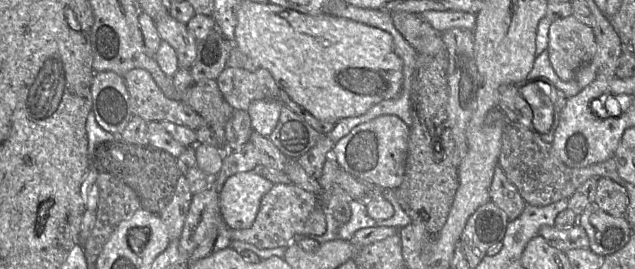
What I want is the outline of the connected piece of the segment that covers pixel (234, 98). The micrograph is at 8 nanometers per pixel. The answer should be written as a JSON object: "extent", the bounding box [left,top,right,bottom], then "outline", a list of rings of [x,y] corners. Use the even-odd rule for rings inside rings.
{"extent":[216,67,280,111],"outline":[[[226,67],[216,82],[226,102],[235,110],[247,111],[255,100],[279,99],[280,89],[264,67],[252,72]]]}

